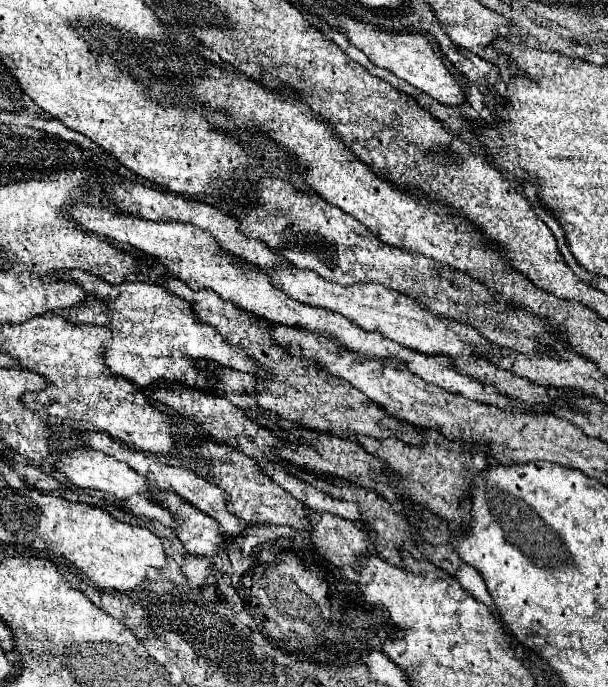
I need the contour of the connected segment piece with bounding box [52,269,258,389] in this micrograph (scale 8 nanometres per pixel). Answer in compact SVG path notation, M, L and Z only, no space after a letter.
M78 269L72 271L56 271L52 281L72 281L80 283L84 291L88 291L98 301L106 303L110 309L110 331L112 341L104 347L104 363L114 375L126 377L138 387L150 387L152 383L162 381L178 381L188 387L206 389L212 383L210 375L202 369L194 367L194 361L208 359L222 367L232 367L244 373L256 373L256 363L244 355L240 347L232 347L226 343L214 327L196 321L194 311L188 309L188 301L164 291L160 285L150 285L142 281L122 281L112 285L92 273L84 273Z

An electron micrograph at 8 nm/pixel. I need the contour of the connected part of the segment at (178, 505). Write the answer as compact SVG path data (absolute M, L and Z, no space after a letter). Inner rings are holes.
M160 489L160 495L162 495L160 507L166 509L176 519L178 523L176 535L188 553L214 555L218 553L218 549L224 549L224 539L222 539L224 533L212 517L204 515L200 509L186 503L174 491Z

